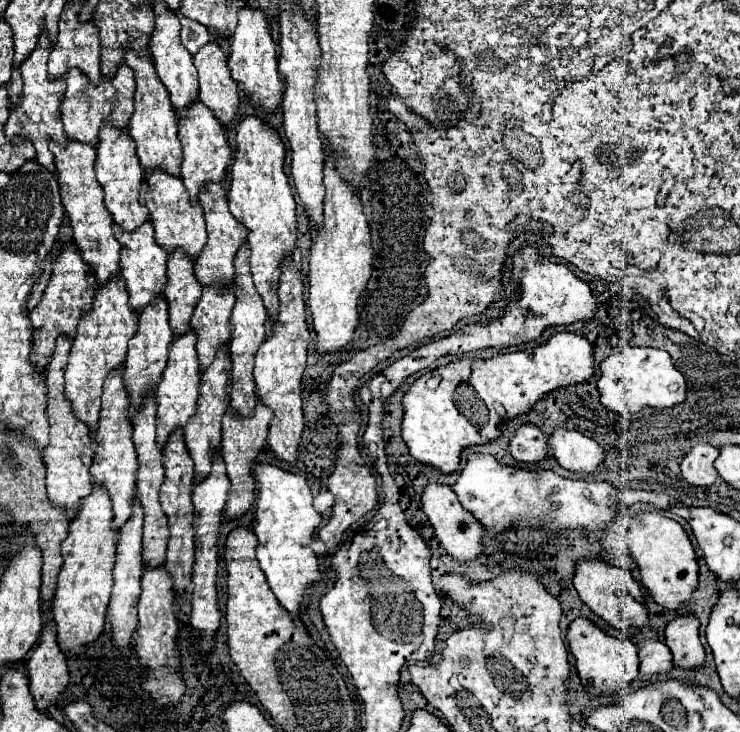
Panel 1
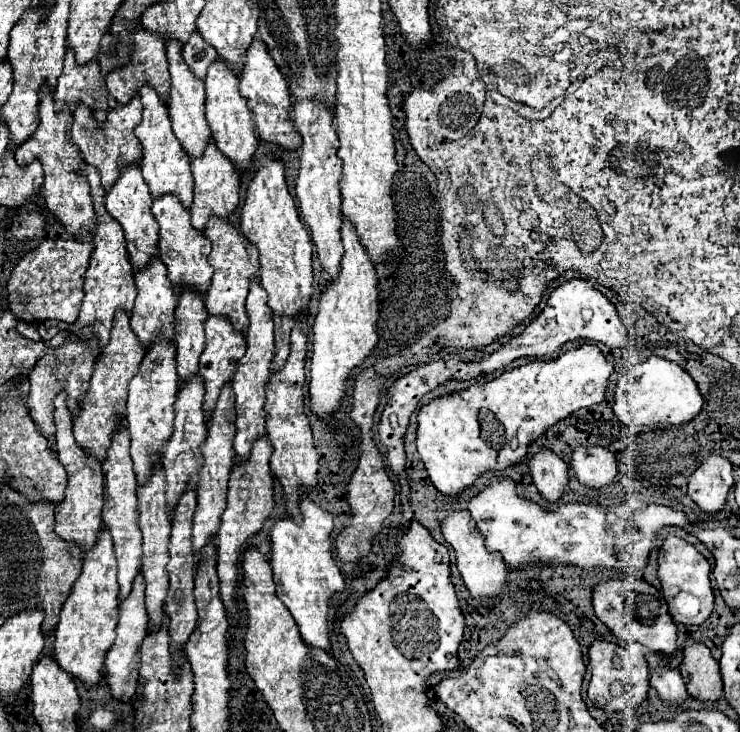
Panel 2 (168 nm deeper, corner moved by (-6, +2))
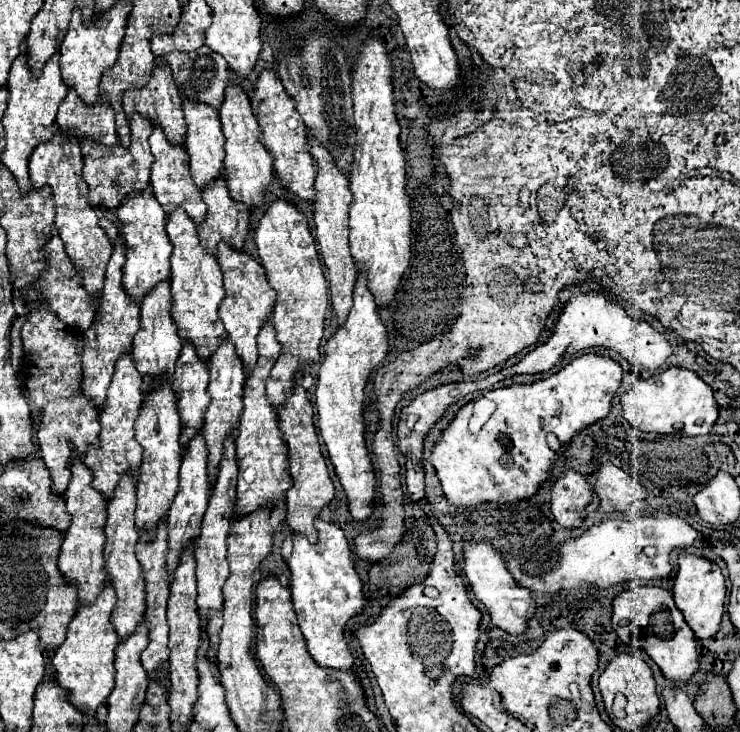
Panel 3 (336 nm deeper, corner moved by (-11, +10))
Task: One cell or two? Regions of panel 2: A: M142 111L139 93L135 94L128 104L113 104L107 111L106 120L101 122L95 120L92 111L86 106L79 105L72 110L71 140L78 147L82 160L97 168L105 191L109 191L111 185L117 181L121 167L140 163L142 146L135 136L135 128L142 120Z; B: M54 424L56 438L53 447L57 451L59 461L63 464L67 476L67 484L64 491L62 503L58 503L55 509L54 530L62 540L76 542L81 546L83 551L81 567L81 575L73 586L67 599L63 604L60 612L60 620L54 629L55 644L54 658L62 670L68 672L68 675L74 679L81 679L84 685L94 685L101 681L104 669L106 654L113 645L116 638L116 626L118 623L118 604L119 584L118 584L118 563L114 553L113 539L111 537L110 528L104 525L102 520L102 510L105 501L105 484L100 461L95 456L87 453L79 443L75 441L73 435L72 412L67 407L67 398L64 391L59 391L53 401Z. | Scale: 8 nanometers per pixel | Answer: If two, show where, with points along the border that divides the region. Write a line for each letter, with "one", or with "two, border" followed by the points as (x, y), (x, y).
A: one
B: two, border (103, 524), (98, 529), (94, 542), (83, 551)

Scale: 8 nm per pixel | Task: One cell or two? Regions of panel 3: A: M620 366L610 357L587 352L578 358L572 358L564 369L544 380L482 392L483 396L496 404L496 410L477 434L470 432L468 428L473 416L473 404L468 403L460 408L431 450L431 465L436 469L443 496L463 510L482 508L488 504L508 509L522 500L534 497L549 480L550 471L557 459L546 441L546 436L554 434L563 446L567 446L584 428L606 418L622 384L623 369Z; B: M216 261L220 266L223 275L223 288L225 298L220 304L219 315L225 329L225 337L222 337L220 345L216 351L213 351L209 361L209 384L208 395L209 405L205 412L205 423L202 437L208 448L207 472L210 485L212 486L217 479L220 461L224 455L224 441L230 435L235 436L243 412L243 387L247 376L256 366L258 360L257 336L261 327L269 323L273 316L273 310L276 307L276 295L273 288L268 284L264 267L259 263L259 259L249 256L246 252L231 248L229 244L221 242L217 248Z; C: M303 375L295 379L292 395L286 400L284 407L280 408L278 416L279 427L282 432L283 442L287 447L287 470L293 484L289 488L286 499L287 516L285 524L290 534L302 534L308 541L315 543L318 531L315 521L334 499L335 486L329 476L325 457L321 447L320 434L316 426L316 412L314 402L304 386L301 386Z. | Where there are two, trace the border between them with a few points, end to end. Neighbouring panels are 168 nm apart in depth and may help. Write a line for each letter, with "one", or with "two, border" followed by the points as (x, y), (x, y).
A: one
B: two, border (226, 336), (233, 345), (235, 354), (242, 362), (246, 377)
C: one

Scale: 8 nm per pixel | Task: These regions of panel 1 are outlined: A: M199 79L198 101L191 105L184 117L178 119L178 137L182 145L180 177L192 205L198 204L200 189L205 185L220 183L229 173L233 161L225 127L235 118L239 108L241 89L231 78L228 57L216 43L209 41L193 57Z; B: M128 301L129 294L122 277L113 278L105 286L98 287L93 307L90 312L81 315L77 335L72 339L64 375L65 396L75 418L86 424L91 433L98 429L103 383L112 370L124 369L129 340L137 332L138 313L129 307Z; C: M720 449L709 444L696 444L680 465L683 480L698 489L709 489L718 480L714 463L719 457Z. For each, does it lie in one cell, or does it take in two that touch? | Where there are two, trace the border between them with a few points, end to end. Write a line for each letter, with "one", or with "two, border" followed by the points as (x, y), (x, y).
A: two, border (197, 101), (200, 101), (224, 128)
B: one
C: one

